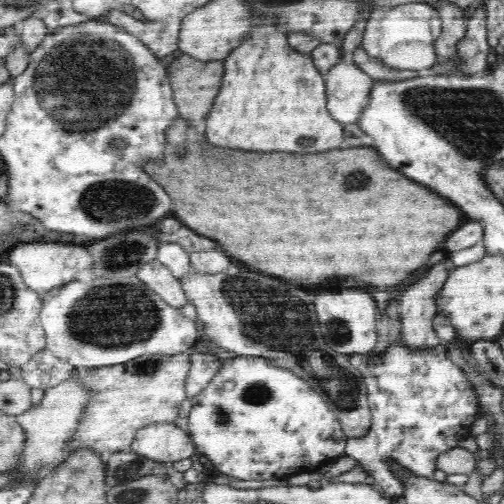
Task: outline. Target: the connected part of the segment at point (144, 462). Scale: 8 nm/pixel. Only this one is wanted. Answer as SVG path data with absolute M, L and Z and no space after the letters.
M131 450L106 452L100 456L106 464L106 486L110 488L130 480L138 480L146 475L158 475L171 480L171 483L183 489L187 482L184 473L178 472L173 463L163 463L135 454Z

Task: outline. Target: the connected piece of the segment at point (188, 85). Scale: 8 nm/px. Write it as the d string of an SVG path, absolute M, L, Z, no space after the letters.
M186 53L179 56L168 68L168 76L170 76L170 85L172 85L173 100L178 107L178 112L182 118L190 120L192 126L198 126L204 116L210 114L212 104L218 96L220 90L220 82L224 76L224 62L200 62Z

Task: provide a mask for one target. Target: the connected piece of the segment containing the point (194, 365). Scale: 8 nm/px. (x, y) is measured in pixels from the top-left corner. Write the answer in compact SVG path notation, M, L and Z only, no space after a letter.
M196 318L196 324L199 331L199 338L190 349L191 370L188 374L188 379L184 390L191 398L196 396L201 390L212 381L212 378L218 374L218 370L222 368L222 360L218 360L215 354L209 352L201 352L204 348L212 348L214 343L206 337L204 333L204 324Z

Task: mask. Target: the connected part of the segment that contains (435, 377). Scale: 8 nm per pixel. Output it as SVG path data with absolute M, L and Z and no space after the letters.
M398 340L370 365L360 368L368 389L371 425L364 438L347 440L344 455L358 461L393 500L403 496L404 481L392 471L392 464L416 476L434 479L439 454L472 437L471 426L479 416L479 400L468 375L448 358L451 345L420 350L404 347Z

